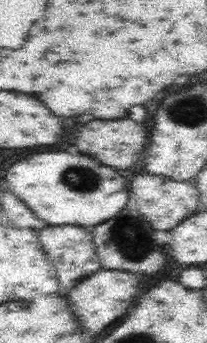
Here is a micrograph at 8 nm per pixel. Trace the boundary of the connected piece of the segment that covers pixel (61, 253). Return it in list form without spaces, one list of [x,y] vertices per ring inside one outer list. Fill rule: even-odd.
[[[76,224],[44,226],[40,230],[40,240],[42,240],[44,248],[46,248],[46,254],[50,256],[50,260],[56,266],[56,274],[58,274],[62,292],[66,292],[68,288],[76,286],[80,280],[90,276],[91,272],[101,268],[95,244],[93,243],[92,233],[88,232],[87,227]]]

